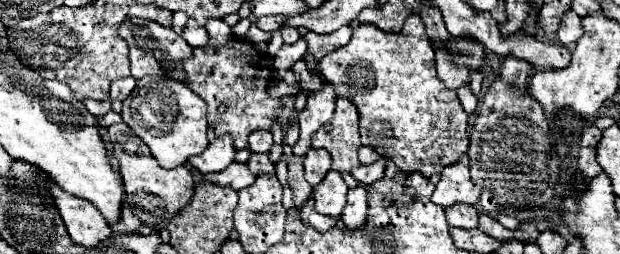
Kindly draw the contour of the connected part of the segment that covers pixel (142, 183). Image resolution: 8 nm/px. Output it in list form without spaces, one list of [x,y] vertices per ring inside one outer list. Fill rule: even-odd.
[[[117,123],[107,127],[111,143],[115,147],[115,157],[121,163],[121,177],[123,177],[123,185],[125,185],[125,201],[129,203],[129,207],[133,209],[133,213],[141,219],[143,225],[163,231],[167,227],[167,223],[179,215],[193,199],[193,191],[195,191],[195,181],[193,175],[187,167],[175,167],[173,171],[163,169],[157,165],[157,161],[153,159],[149,147],[145,147],[145,143],[141,143],[141,139],[135,135],[135,131],[131,127],[127,127],[125,123]]]

